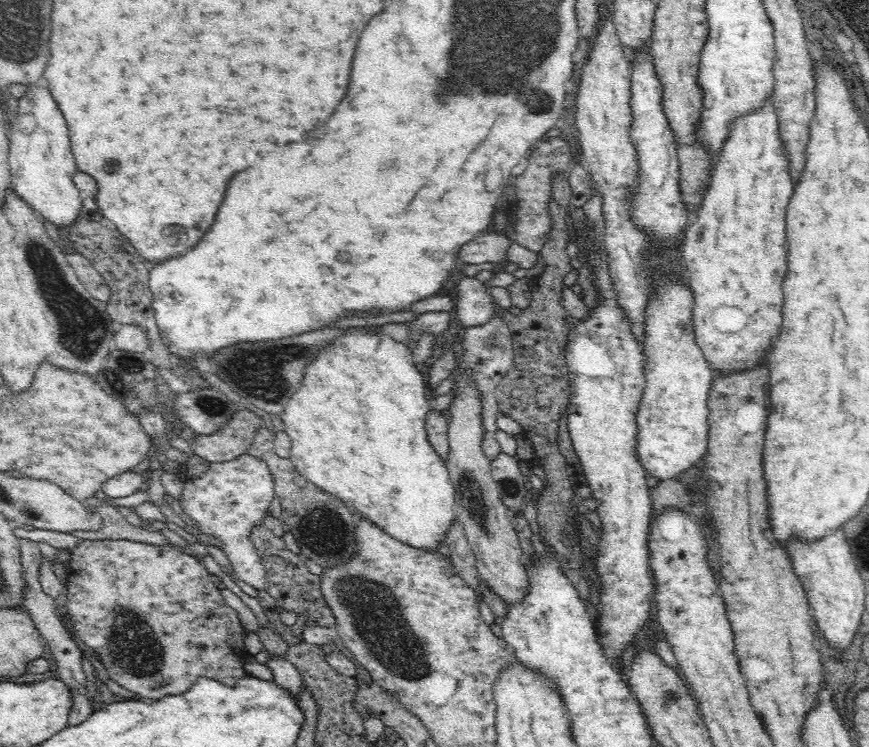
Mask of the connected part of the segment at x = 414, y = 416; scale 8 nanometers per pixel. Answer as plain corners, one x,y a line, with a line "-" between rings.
380,326
350,327
339,335
327,340
328,342
324,344
322,352
312,362
308,362
308,366
304,370
304,378
300,382
302,386
290,397
286,408
283,409
280,415
285,426
285,432
289,435
292,442
291,462
298,469
300,476
308,479
310,482
314,482
322,490
332,492
334,496
340,496
344,502
352,502
358,512
368,516
370,518
369,522
378,526
379,530
386,531
386,534
390,534
391,538
396,538
399,542
406,543
408,547
434,548
434,546
438,546
438,542
444,540
448,527
456,518
456,492
452,486
445,459
433,449
433,445
428,440
426,416
427,409
431,405
428,404
430,396
427,388
425,367
422,369
418,367
415,352
413,352
413,348
408,343
402,344
400,341
396,341
396,338
388,335
384,329
380,329

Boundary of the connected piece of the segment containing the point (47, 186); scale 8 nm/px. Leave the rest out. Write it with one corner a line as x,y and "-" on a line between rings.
36,83
26,85
26,92
20,98
18,109
12,116
14,132
8,136
7,162
10,166
11,182
14,182
14,191
30,208
36,208
44,214
44,218
64,226
72,220
77,220
82,210
83,201
80,198
80,189
74,182
74,175
78,166
74,164
74,156
70,156
70,140
66,140
66,124
62,124
62,116
58,116
58,108
54,108
54,100
50,100
50,92

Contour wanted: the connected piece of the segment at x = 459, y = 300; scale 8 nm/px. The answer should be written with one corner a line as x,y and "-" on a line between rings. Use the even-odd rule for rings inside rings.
464,277
458,284
454,310
466,327
482,326
496,313
496,303
489,288
476,277

